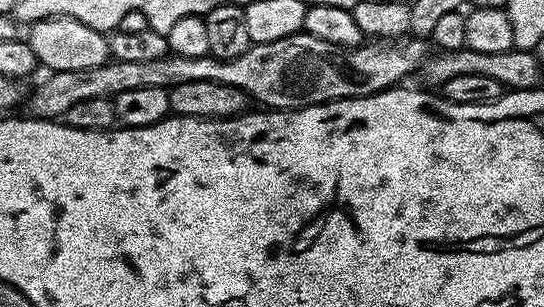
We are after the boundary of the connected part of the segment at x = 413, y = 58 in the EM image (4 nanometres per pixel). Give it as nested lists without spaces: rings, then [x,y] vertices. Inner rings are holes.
[[[300,32],[290,34],[281,40],[269,40],[252,44],[241,56],[233,60],[221,60],[210,56],[177,56],[168,53],[161,60],[120,62],[109,60],[105,64],[97,64],[97,68],[80,68],[77,72],[48,73],[47,79],[28,93],[25,98],[26,113],[32,118],[48,120],[62,119],[68,108],[84,100],[110,98],[114,100],[121,92],[130,92],[133,88],[165,88],[170,91],[177,84],[189,84],[197,80],[209,80],[217,84],[225,84],[233,88],[241,88],[250,99],[259,101],[258,105],[273,110],[299,110],[303,106],[319,106],[323,102],[336,102],[342,98],[364,98],[370,94],[380,94],[400,85],[406,74],[414,75],[429,57],[428,43],[423,40],[407,40],[400,44],[395,40],[367,40],[361,46],[338,46],[325,40],[317,40],[317,36]]]

